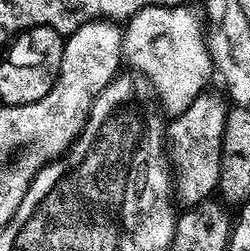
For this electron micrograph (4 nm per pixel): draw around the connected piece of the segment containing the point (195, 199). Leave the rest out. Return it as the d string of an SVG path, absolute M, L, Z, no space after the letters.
M205 90L198 98L194 98L194 102L190 102L190 106L186 106L186 110L182 110L182 114L167 121L166 144L170 149L173 167L178 173L178 196L185 200L185 205L201 204L220 187L224 128L229 113L230 108L223 95L215 96L212 90Z

